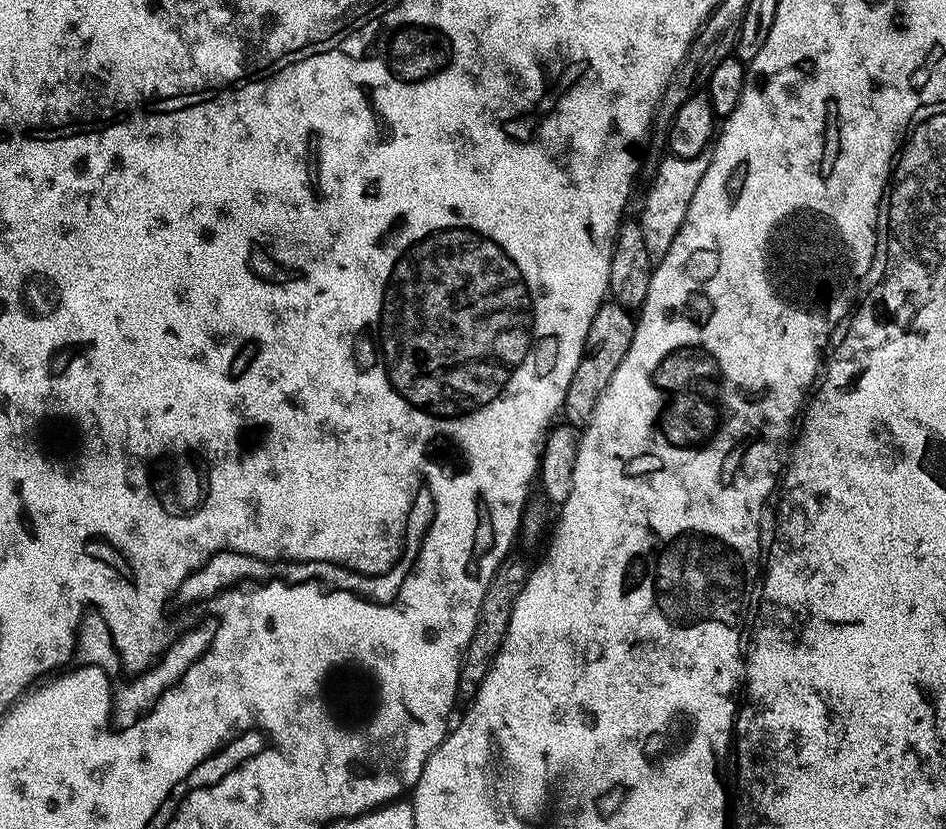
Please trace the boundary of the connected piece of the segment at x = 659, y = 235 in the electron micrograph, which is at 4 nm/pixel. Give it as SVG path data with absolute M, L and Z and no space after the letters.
M707 151L694 158L682 158L671 154L656 168L656 177L648 188L648 198L644 202L644 213L638 216L642 238L646 242L646 250L650 254L653 265L666 258L666 250L670 250L670 242L674 242L674 234L682 226L686 218L686 210L690 206L690 198L694 198L694 190L698 190L698 182L702 182L702 174L706 174L710 159Z

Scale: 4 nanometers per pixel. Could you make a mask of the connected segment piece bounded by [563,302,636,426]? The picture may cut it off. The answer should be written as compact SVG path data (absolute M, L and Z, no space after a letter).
M615 302L601 304L590 322L588 340L584 344L584 357L578 362L578 370L574 370L574 378L564 399L563 411L568 412L567 423L584 426L591 420L604 392L608 391L608 383L614 378L614 372L624 363L635 329L636 320L629 309Z

